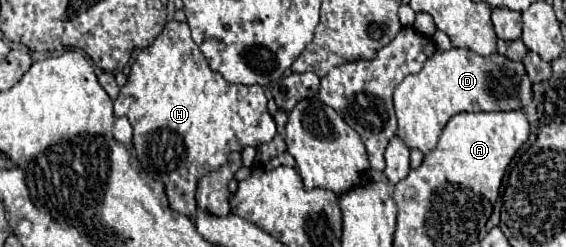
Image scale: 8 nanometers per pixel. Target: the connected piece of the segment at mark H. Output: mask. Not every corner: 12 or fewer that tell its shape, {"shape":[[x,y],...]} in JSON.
{"shape":[[171,20],[115,100],[147,176],[191,220],[231,152],[271,142],[229,84]]}

